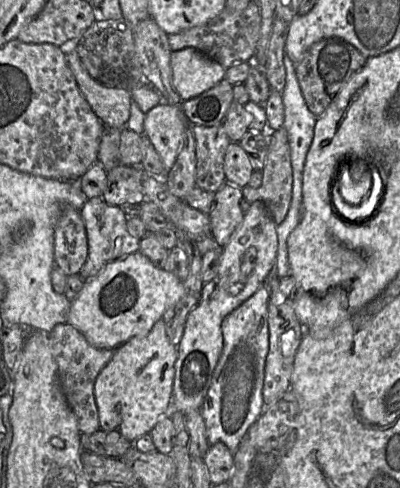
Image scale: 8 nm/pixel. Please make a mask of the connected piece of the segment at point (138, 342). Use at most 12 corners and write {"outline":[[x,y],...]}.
{"outline":[[165,318],[94,385],[100,430],[128,441],[169,416],[178,348]]}

